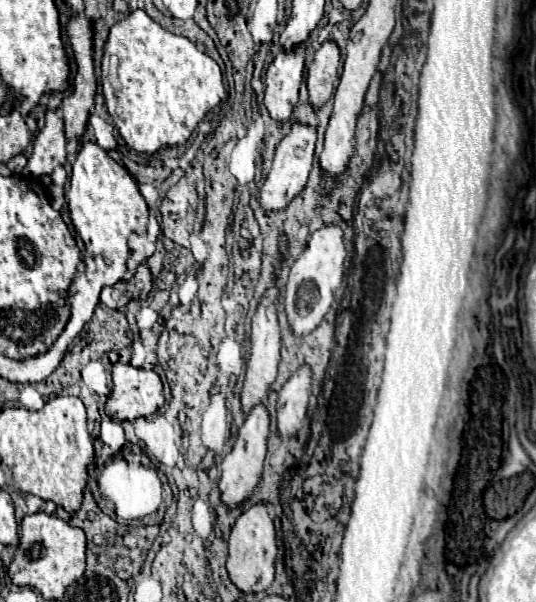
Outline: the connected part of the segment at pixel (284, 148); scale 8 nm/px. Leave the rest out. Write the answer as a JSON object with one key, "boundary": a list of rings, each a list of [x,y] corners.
{"boundary":[[[294,121],[290,133],[276,145],[272,169],[260,189],[258,199],[264,209],[268,209],[268,211],[284,209],[290,203],[290,199],[294,199],[304,189],[312,161],[314,161],[314,145],[316,145],[316,127],[302,123],[302,121]]]}

